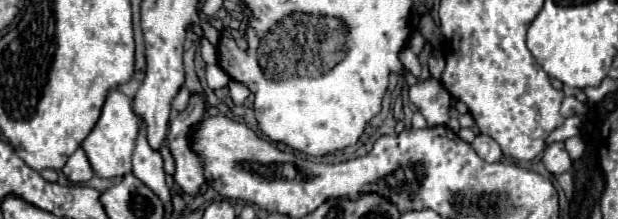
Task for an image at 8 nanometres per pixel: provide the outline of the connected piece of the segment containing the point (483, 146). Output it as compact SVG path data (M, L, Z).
M479 134L473 142L471 142L471 146L473 146L473 150L485 160L485 162L497 162L497 160L501 160L501 148L497 146L497 142L493 140L493 138L489 138L489 136L485 136L485 134Z

